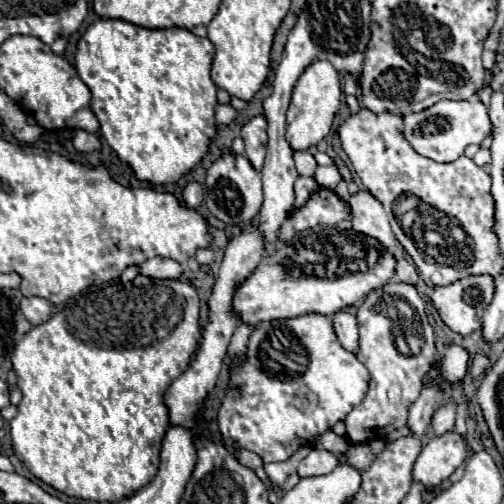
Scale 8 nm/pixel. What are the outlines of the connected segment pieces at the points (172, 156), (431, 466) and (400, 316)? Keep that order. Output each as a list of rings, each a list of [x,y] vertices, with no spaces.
[[[98,19],[96,23],[92,23],[84,35],[78,39],[76,43],[76,51],[74,51],[74,67],[80,75],[80,79],[88,85],[92,99],[90,99],[90,107],[94,111],[94,115],[98,117],[100,125],[102,125],[102,137],[106,139],[106,143],[118,153],[118,157],[128,163],[136,177],[142,181],[150,181],[152,185],[168,185],[178,181],[184,173],[188,173],[192,167],[196,167],[202,159],[202,155],[208,149],[210,139],[216,135],[216,123],[214,123],[214,105],[216,105],[216,85],[210,79],[210,65],[214,59],[214,45],[210,43],[210,39],[202,39],[196,37],[194,33],[190,33],[184,27],[168,27],[168,29],[146,29],[122,19]]]
[[[448,431],[440,437],[434,437],[424,445],[416,463],[414,463],[414,481],[424,483],[424,487],[440,485],[448,479],[468,457],[464,437],[456,431]]]
[[[390,281],[386,287],[366,295],[356,317],[360,327],[360,351],[356,357],[370,371],[370,383],[364,401],[346,417],[346,437],[350,443],[366,443],[372,437],[384,437],[388,425],[394,429],[406,425],[408,407],[418,399],[422,389],[422,375],[436,361],[438,353],[426,305],[414,285]]]

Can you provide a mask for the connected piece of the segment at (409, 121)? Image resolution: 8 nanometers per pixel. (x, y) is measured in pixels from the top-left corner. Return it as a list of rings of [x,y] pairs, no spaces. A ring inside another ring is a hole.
[[[438,101],[430,109],[420,113],[410,113],[404,117],[404,135],[410,145],[424,157],[430,157],[438,163],[450,163],[458,159],[464,149],[472,143],[480,145],[484,137],[492,135],[492,121],[488,109],[482,101]]]

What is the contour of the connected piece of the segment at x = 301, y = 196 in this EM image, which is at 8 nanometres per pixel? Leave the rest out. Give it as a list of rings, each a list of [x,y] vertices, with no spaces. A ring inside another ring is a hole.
[[[298,177],[296,185],[294,185],[294,191],[296,191],[296,203],[294,203],[294,209],[302,207],[308,197],[312,195],[312,191],[318,187],[318,183],[314,181],[314,177]]]

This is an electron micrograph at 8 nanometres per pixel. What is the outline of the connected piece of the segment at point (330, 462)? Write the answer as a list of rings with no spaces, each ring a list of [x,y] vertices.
[[[312,449],[308,457],[304,457],[298,465],[300,477],[314,477],[314,475],[328,475],[338,465],[338,457],[326,449]]]

